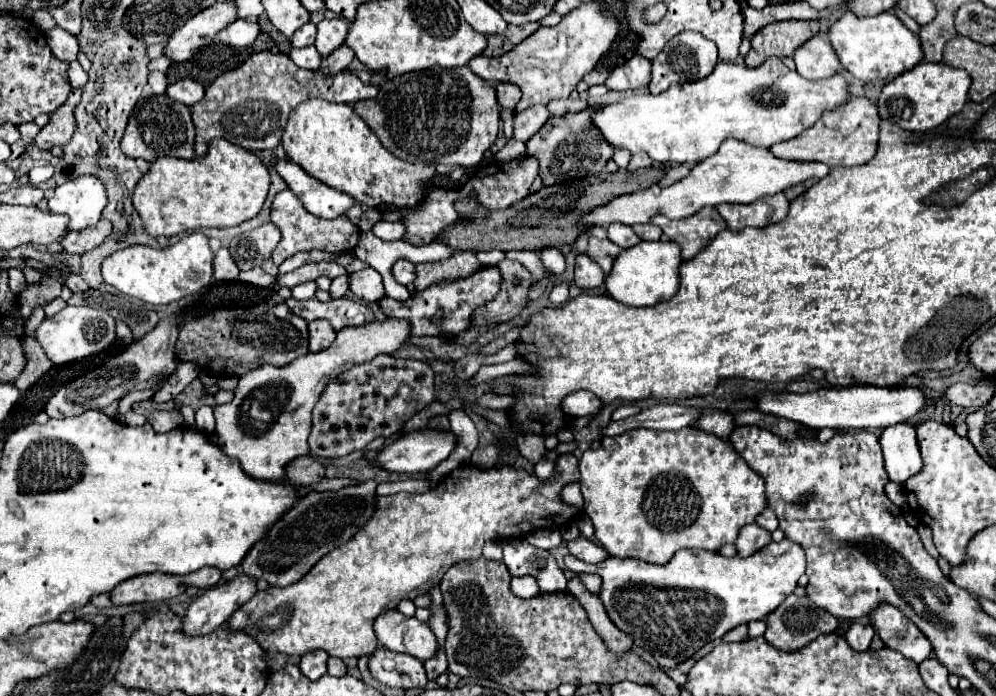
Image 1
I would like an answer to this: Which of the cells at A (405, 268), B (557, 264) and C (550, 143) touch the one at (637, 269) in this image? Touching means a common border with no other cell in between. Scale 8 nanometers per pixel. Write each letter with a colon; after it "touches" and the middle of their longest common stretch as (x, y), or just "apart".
A: apart
B: apart
C: apart

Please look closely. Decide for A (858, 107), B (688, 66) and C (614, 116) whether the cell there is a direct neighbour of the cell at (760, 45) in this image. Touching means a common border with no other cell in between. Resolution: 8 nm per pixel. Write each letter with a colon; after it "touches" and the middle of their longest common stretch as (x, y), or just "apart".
A: apart
B: apart
C: touches (764, 61)

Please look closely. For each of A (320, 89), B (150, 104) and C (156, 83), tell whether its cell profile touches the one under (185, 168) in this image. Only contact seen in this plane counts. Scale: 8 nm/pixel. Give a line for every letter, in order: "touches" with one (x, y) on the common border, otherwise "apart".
A: touches (226, 140)
B: touches (173, 156)
C: apart

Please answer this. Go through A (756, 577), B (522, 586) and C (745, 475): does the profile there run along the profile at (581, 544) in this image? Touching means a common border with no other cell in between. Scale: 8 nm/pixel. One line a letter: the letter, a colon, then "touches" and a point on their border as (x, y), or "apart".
A: touches (591, 562)
B: apart
C: touches (606, 550)

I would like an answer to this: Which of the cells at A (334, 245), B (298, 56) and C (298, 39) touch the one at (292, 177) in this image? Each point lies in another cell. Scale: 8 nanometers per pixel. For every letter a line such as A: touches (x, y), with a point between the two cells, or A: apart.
A: touches (310, 211)
B: apart
C: apart

